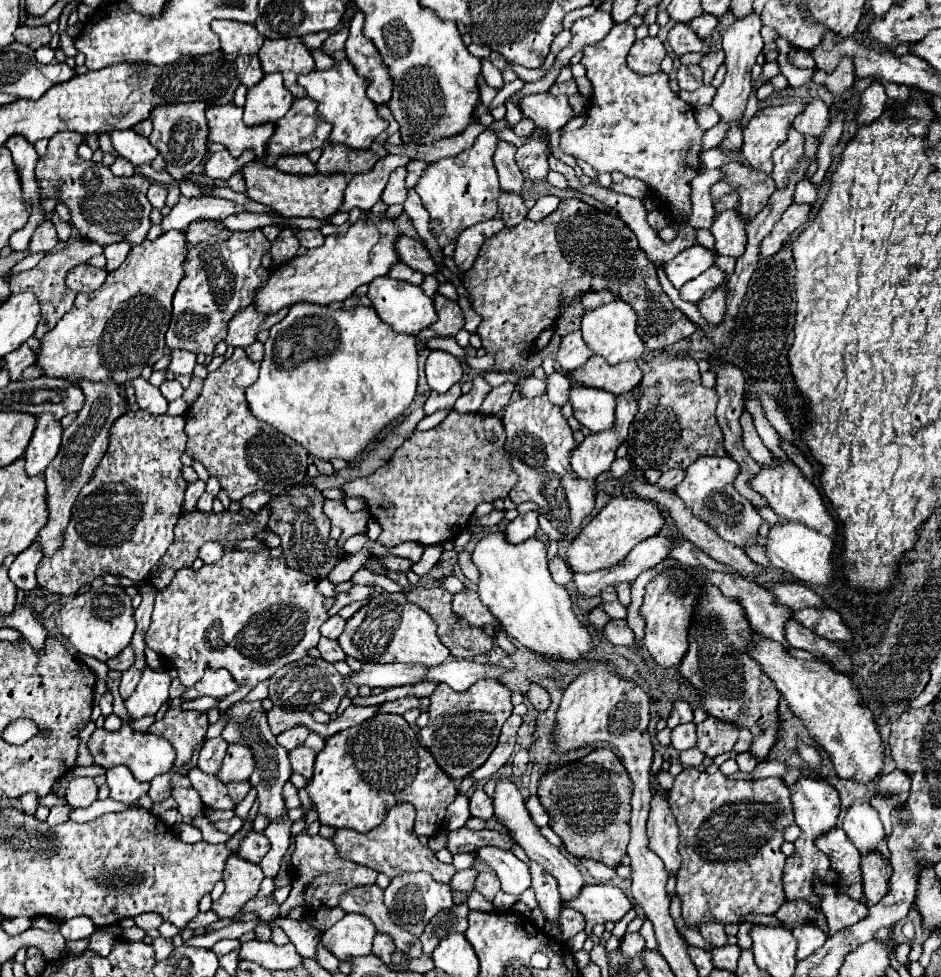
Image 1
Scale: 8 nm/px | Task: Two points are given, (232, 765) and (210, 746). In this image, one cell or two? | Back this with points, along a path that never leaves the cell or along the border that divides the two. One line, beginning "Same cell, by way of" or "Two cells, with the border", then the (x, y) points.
Two cells, with the border (215, 775), (219, 771), (219, 768), (221, 767), (223, 760), (225, 759), (228, 750), (228, 744)

